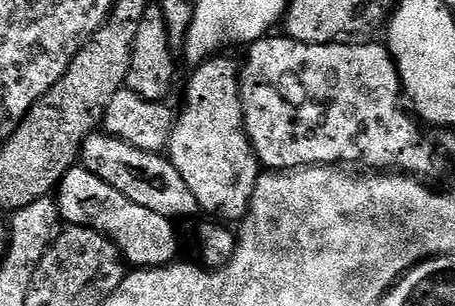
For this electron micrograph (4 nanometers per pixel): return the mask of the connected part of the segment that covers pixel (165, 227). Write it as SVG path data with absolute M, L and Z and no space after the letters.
M74 166L62 178L55 189L55 199L66 225L78 224L102 232L121 251L126 265L134 269L164 268L178 259L174 221L163 214L155 214L155 210L138 206L131 202L131 198L123 198L115 186L107 186L103 178L95 178L95 174L91 174L84 166Z

